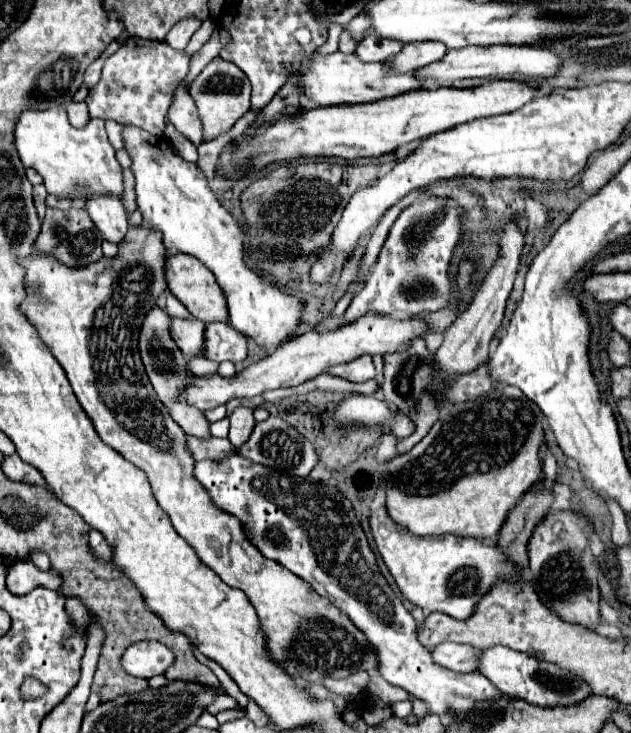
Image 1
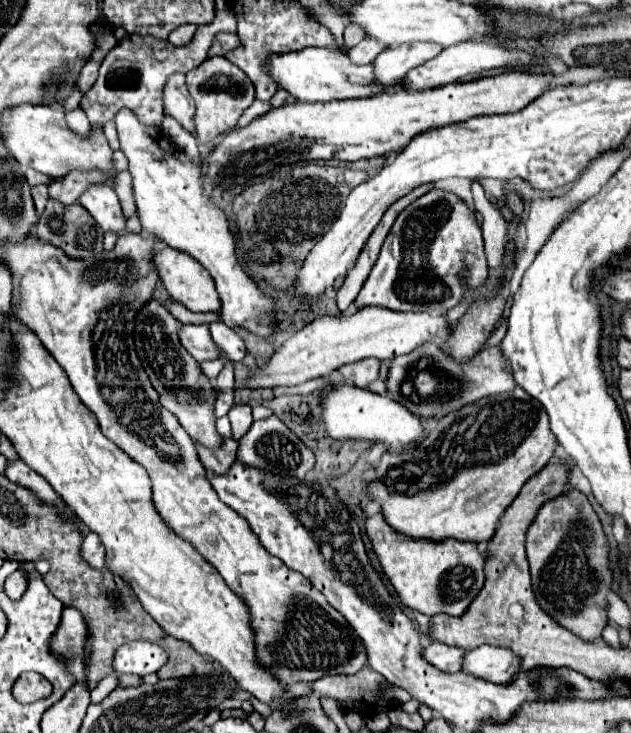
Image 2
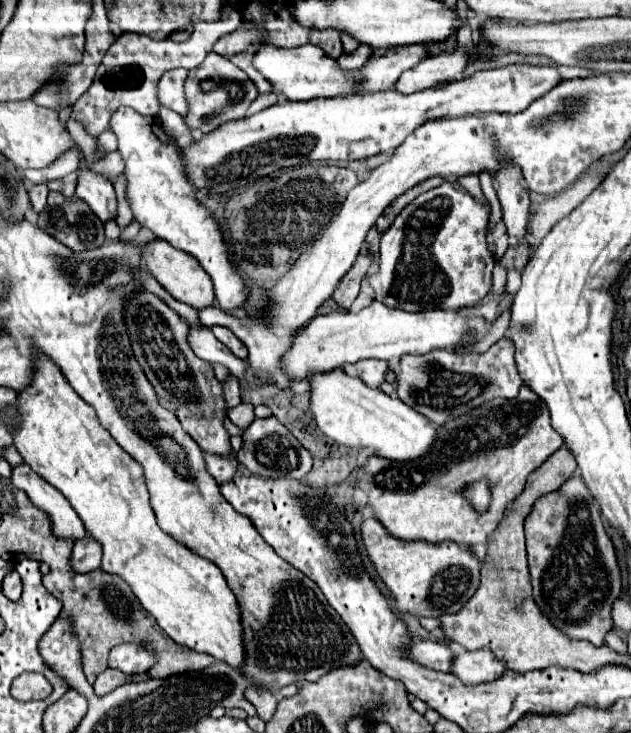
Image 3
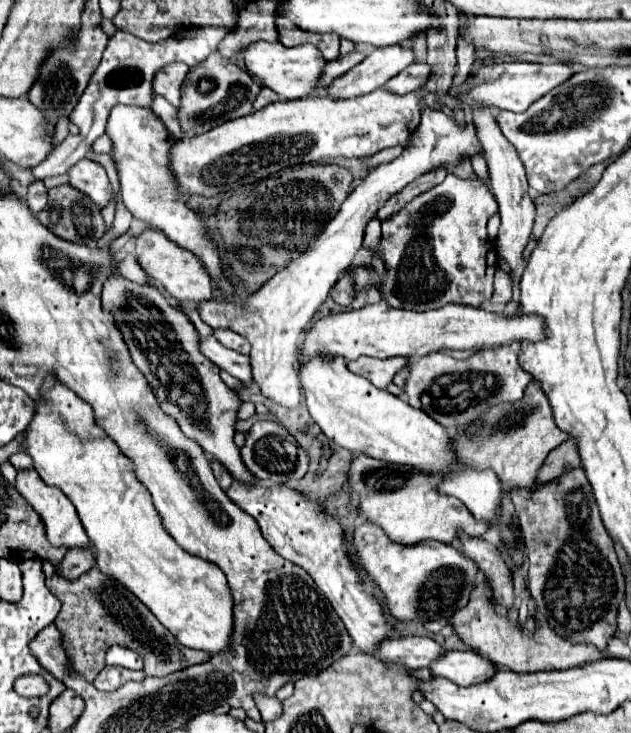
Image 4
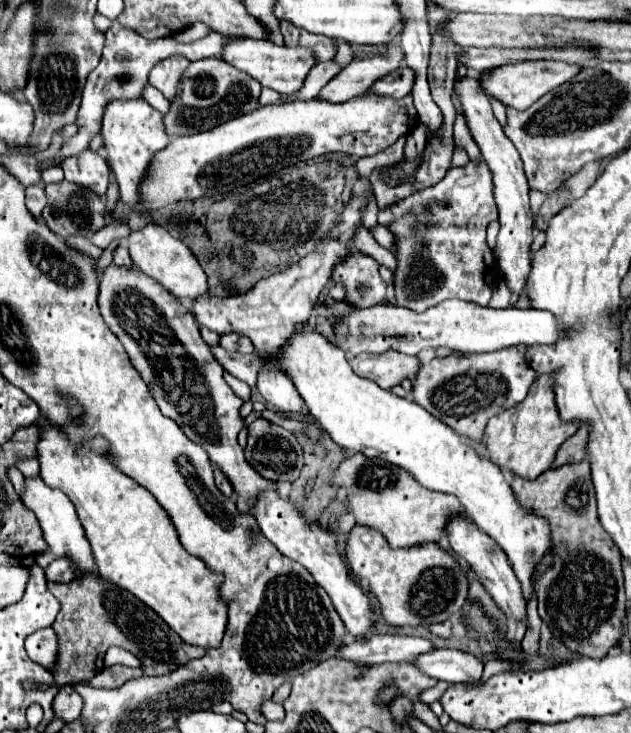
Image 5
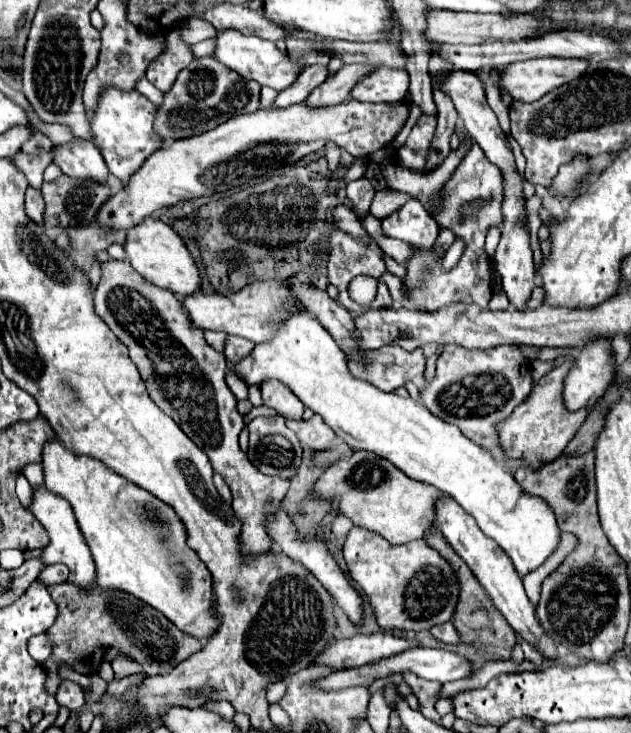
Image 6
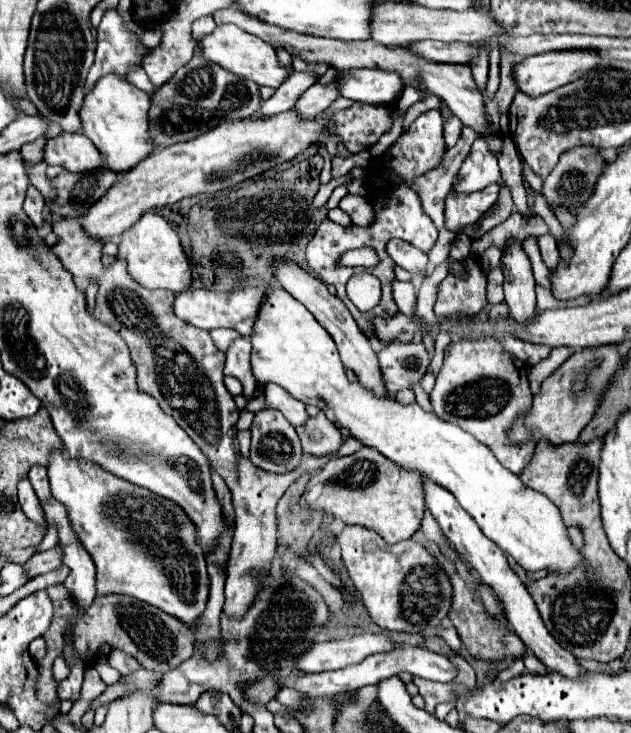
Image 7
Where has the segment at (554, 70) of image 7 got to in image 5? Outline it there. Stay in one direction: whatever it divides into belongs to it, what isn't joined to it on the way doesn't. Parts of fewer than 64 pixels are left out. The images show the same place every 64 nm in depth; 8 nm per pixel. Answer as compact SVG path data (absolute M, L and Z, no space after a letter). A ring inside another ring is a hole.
M528 60L528 62L504 64L504 66L492 70L488 76L484 76L480 82L482 82L482 90L486 94L490 94L492 98L498 98L504 106L510 106L510 108L516 108L516 110L524 110L530 104L534 104L538 98L542 98L544 94L548 94L552 88L556 88L556 86L572 80L578 72L580 72L578 66L566 64L566 62Z

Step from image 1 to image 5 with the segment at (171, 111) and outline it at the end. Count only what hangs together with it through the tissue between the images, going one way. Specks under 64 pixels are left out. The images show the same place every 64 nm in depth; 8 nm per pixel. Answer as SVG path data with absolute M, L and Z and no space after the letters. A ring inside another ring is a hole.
M170 56L170 58L158 62L152 68L148 82L152 86L156 86L168 100L172 100L172 96L176 94L176 86L178 86L180 74L184 72L184 68L188 64L190 64L190 60L184 58L184 56Z

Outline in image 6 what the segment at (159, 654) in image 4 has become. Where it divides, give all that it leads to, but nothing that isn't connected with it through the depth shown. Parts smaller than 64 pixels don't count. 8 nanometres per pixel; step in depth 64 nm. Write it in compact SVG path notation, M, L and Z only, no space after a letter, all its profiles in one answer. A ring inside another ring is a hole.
M74 584L62 586L62 600L58 604L58 618L52 628L46 632L52 642L52 654L42 664L46 670L44 690L46 694L56 694L60 686L58 664L66 662L80 674L96 672L102 662L106 648L116 648L144 666L144 674L168 674L182 660L202 650L202 640L196 640L190 634L184 634L174 622L170 622L162 612L156 612L152 606L136 600L132 594L120 590L102 590L98 586L92 592L84 592Z

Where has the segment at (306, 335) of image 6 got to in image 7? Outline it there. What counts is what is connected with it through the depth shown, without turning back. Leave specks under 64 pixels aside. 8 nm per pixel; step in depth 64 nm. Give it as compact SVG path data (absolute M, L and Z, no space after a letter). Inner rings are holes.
M270 286L258 316L254 324L254 332L250 336L252 342L252 368L254 376L258 378L260 384L264 382L274 382L286 388L294 398L302 400L304 404L316 404L320 410L346 434L344 436L356 436L360 438L366 446L376 448L382 452L386 458L392 462L400 464L406 470L420 472L428 476L430 480L438 482L446 490L450 490L460 506L476 520L484 536L488 536L492 542L496 542L506 554L510 554L522 568L528 572L540 572L548 570L548 574L568 574L580 566L586 564L580 548L576 548L568 536L568 526L564 524L558 508L540 492L524 486L520 476L512 474L508 468L504 468L492 450L464 432L462 428L456 428L454 424L448 424L440 420L432 412L424 412L418 404L412 406L402 406L398 400L378 400L360 384L350 384L346 378L346 368L340 362L336 344L332 336L322 328L322 324L300 304L298 300L292 300L288 292L280 286Z

